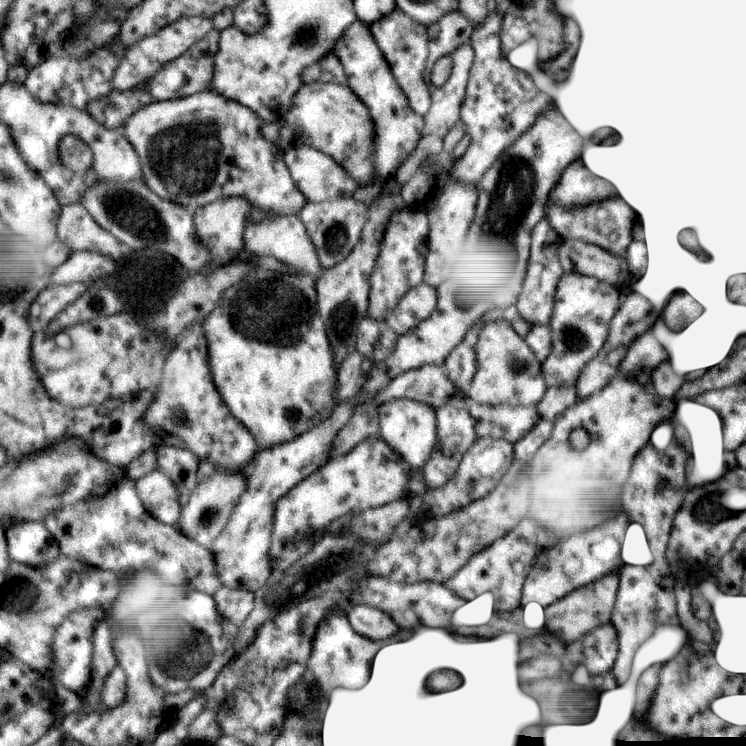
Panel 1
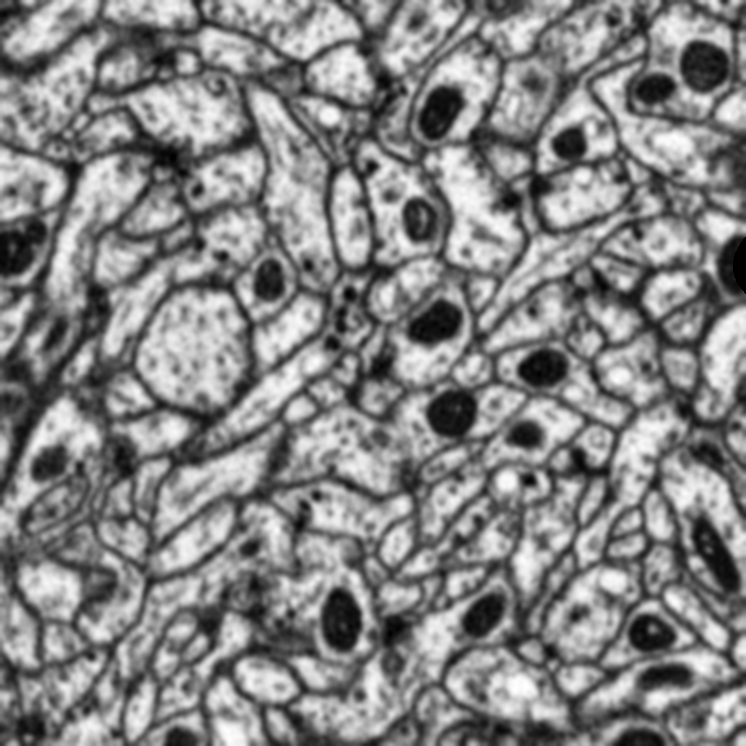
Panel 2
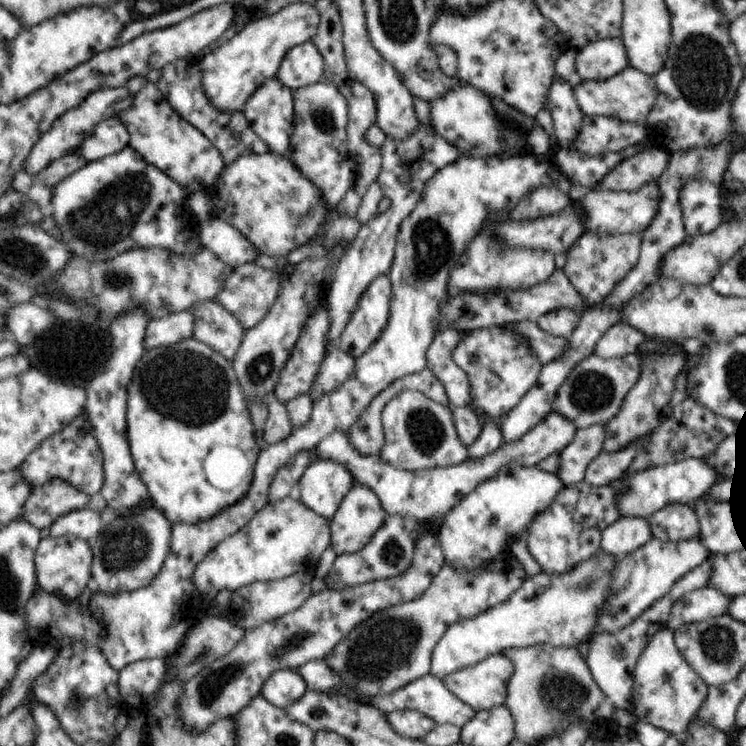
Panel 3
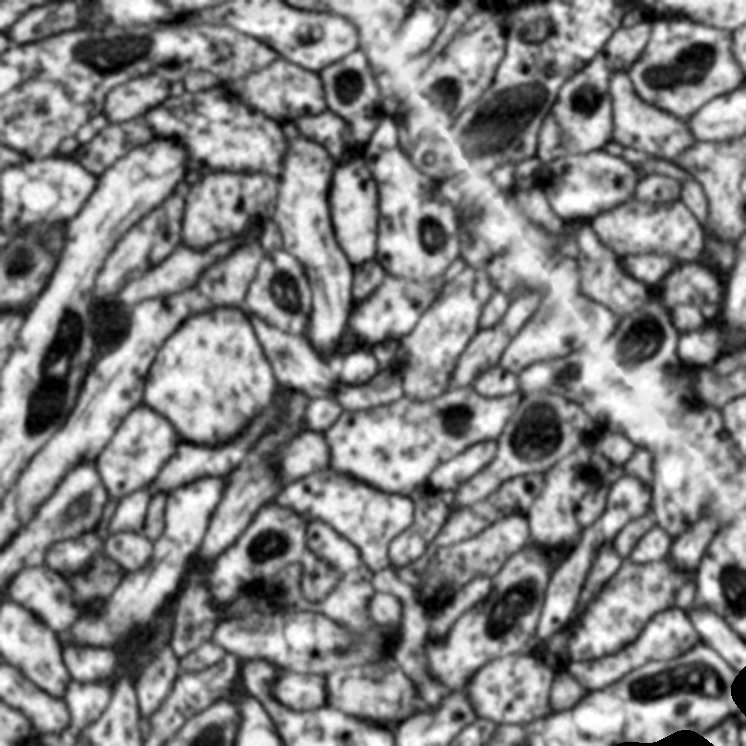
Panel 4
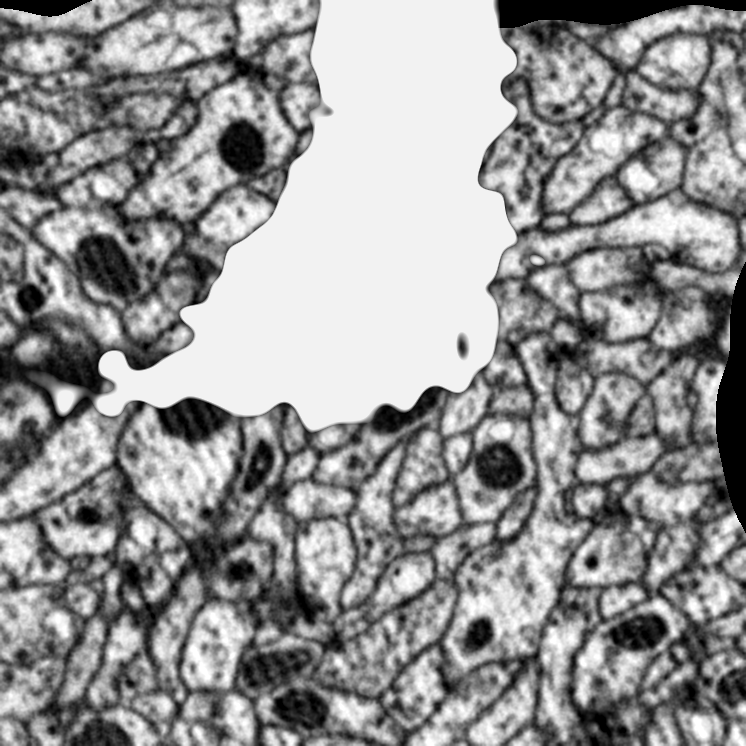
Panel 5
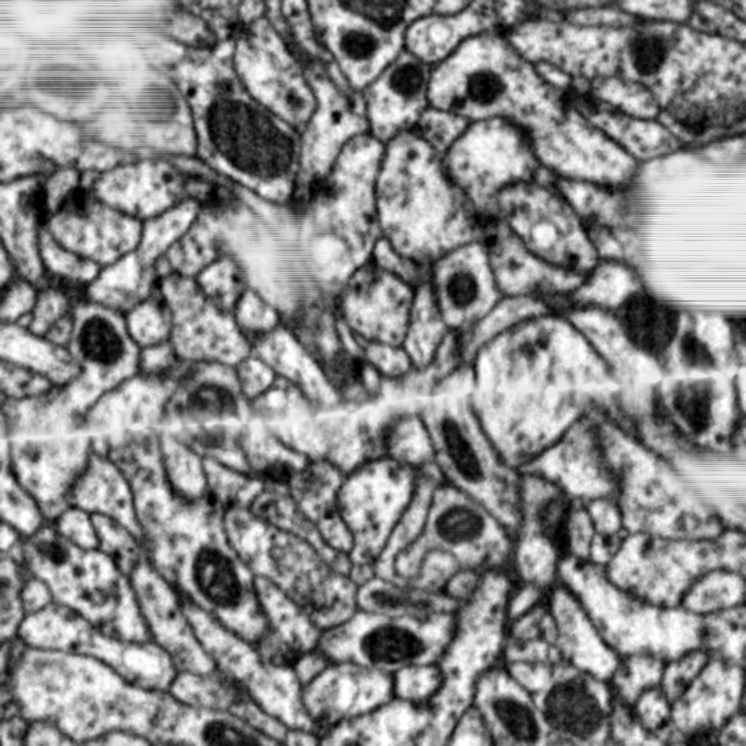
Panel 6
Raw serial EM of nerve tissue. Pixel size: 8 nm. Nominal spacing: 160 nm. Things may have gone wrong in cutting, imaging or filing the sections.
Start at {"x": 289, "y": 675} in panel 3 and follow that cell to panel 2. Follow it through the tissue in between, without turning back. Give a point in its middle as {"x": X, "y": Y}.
{"x": 271, "y": 682}

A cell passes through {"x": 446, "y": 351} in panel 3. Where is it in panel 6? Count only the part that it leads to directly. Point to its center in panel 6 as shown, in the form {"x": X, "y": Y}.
{"x": 253, "y": 316}

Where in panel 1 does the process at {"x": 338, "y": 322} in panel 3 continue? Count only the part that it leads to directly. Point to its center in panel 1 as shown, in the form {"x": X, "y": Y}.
{"x": 502, "y": 100}

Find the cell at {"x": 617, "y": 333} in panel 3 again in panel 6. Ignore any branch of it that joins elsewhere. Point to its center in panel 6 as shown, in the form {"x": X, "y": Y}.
{"x": 101, "y": 343}

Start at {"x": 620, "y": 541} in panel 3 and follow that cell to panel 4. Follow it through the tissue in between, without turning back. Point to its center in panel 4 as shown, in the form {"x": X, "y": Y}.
{"x": 653, "y": 546}

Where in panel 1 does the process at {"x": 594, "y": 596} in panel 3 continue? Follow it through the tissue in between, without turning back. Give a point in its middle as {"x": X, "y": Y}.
{"x": 581, "y": 560}

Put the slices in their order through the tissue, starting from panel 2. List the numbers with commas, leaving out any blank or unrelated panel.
2, 4, 6, 5, 1, 3

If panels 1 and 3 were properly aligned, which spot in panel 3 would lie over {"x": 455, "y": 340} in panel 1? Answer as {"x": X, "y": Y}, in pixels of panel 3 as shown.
{"x": 360, "y": 409}

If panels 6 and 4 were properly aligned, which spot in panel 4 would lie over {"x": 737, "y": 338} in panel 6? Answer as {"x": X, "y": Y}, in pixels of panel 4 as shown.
{"x": 22, "y": 346}

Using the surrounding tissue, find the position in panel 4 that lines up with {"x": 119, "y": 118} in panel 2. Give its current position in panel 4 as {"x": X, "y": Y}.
{"x": 125, "y": 126}

